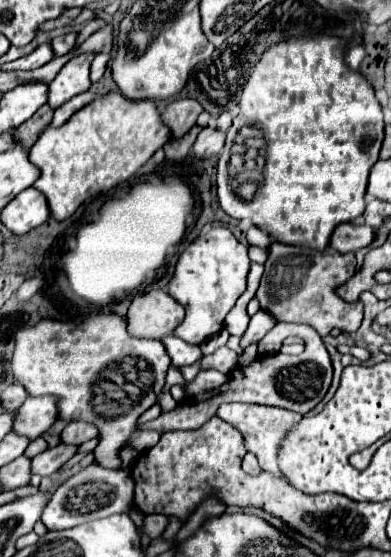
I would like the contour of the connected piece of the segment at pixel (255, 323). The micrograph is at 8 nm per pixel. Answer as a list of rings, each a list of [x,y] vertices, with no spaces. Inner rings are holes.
[[[259,309],[259,311],[251,317],[249,329],[247,329],[245,335],[241,337],[241,345],[247,347],[247,345],[253,343],[253,341],[261,341],[261,339],[265,337],[265,333],[271,331],[275,325],[277,325],[277,319],[275,319],[271,313],[267,313],[265,309]]]

